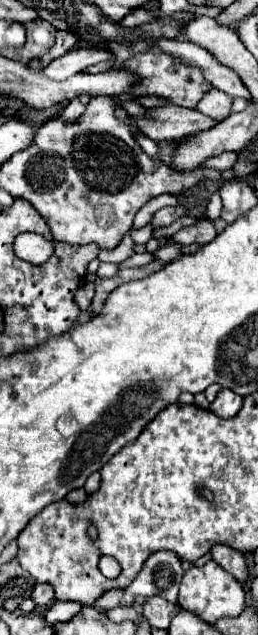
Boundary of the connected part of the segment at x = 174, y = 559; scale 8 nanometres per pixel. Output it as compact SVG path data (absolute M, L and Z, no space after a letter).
M170 551L152 553L146 559L142 573L126 587L124 599L120 605L132 605L132 597L136 595L160 595L170 603L176 603L178 587L182 579L182 565L180 557Z

